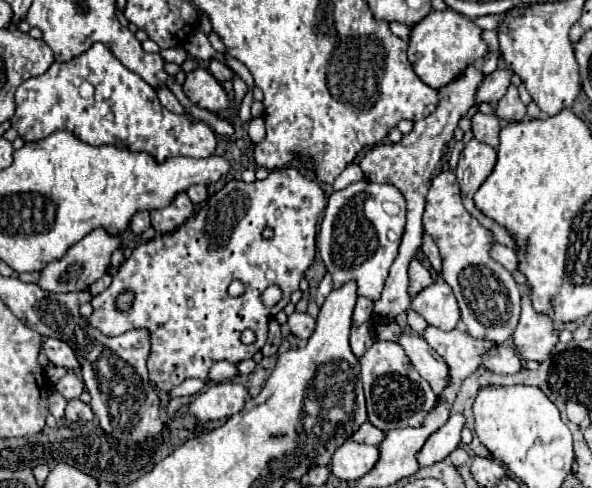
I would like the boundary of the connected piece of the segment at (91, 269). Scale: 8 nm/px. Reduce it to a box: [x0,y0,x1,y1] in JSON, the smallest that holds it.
[39,230,121,292]

